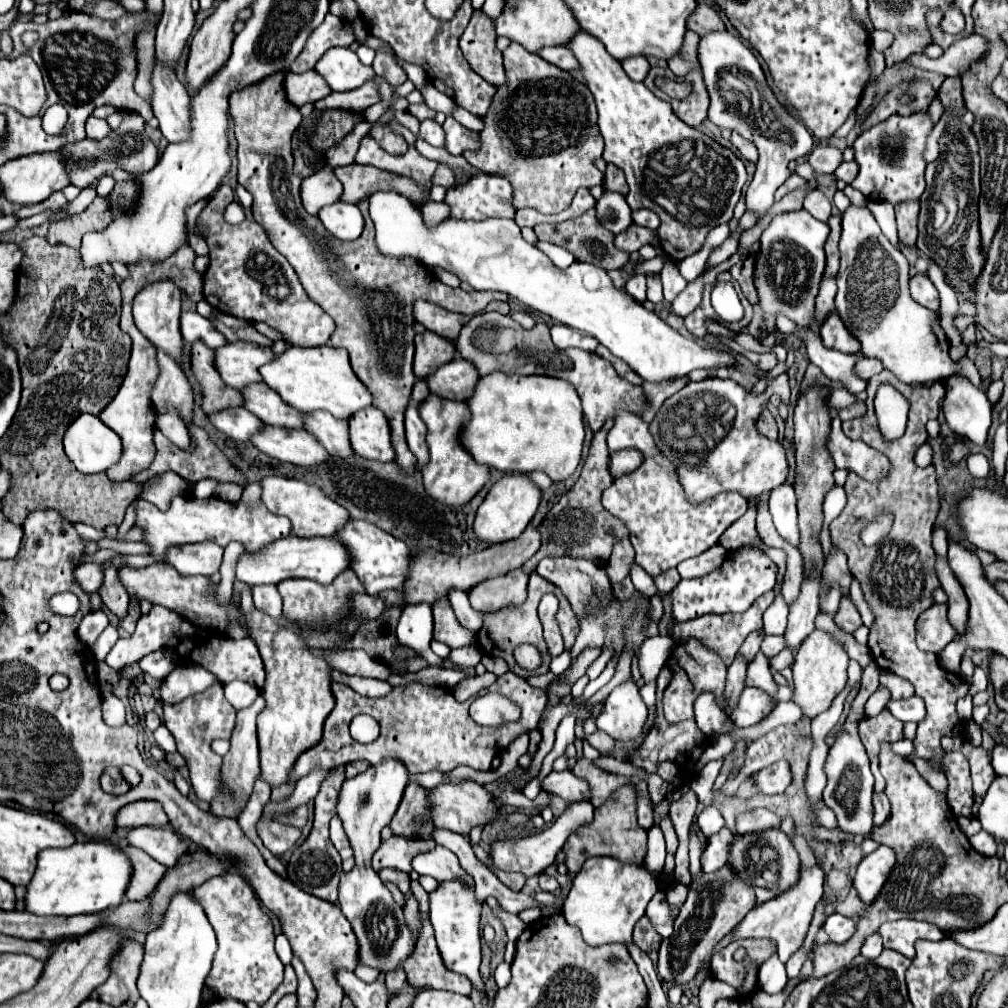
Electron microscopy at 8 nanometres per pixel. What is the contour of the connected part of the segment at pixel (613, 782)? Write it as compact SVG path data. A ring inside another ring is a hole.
M580 758L576 762L576 766L572 768L572 772L578 776L578 778L584 778L588 780L590 788L592 788L592 804L594 808L602 806L606 802L606 798L610 798L618 788L622 786L632 786L636 778L624 778L624 776L618 776L618 774L610 774L606 770L600 770L598 766L594 766L588 758Z

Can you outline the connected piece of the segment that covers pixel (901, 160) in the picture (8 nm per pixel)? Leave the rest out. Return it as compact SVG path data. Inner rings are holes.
M912 112L910 116L894 114L888 120L868 128L854 142L854 160L860 166L860 172L852 186L860 190L868 200L900 204L906 200L920 200L926 180L922 162L922 152L926 150L926 140L934 128L928 112Z

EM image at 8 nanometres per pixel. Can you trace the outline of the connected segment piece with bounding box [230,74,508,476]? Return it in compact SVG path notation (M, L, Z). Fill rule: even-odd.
M284 74L268 76L260 84L254 84L252 88L244 88L230 96L230 116L234 120L234 132L238 140L238 182L254 196L254 204L252 204L254 220L266 230L268 238L272 240L272 246L292 264L306 294L318 306L322 306L324 312L328 312L334 318L336 330L330 338L330 344L348 350L354 374L374 396L372 406L382 410L388 418L390 432L392 432L392 446L396 452L394 462L398 464L402 474L410 476L416 472L416 456L410 452L406 438L404 438L404 410L408 406L410 392L416 382L416 376L412 372L412 356L414 356L412 302L422 298L450 312L474 316L474 314L484 312L490 300L506 300L508 296L502 292L490 292L490 290L468 294L462 288L450 288L446 284L440 284L440 280L434 274L430 274L420 262L412 258L382 256L374 244L374 224L368 216L364 216L366 226L364 226L362 236L354 242L342 242L334 238L332 234L328 234L316 216L306 214L302 208L302 200L300 200L302 178L294 174L294 158L292 158L292 136L296 128L300 126L302 116L296 106L286 104L282 80L284 80Z

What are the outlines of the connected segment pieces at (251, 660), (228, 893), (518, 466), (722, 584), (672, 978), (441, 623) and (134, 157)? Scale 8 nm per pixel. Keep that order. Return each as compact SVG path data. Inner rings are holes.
M154 605L146 616L142 616L138 620L136 632L130 636L130 640L118 640L114 644L114 648L106 656L106 664L112 666L114 670L120 670L128 662L136 662L138 658L142 658L142 656L146 656L146 654L150 654L158 648L176 650L176 654L180 658L204 666L222 684L242 680L242 682L248 682L254 688L260 688L260 690L264 688L266 672L264 672L264 664L262 664L262 658L258 654L258 648L256 648L254 640L249 637L238 640L226 638L226 636L222 636L218 631L210 628L207 628L207 633L206 630L200 632L196 626L186 622L182 616L178 616L176 612L160 605ZM174 640L176 640L176 644L174 644Z
M224 874L194 888L194 896L204 906L218 936L218 950L206 978L206 986L212 988L218 998L234 998L244 1004L250 1000L260 1006L266 1004L284 980L284 964L274 952L272 920L260 908L254 890L240 874Z
M492 372L476 382L474 396L466 400L470 408L470 420L460 432L460 444L478 462L502 472L546 472L554 482L572 476L580 462L584 442L582 406L576 388L560 378L550 376L506 376L504 372Z
M742 548L736 554L728 556L720 568L702 576L680 580L678 586L668 594L672 606L674 622L686 622L694 616L704 614L726 614L726 612L744 612L752 606L752 602L764 592L772 590L776 584L778 568L776 564L758 548Z
M730 866L720 868L714 874L704 874L700 880L692 882L690 896L680 908L680 914L674 922L674 932L670 938L662 940L660 946L660 960L658 960L658 974L664 982L672 984L686 984L690 982L698 970L710 958L714 946L736 928L736 924L754 908L756 896L754 890L742 884Z
M436 600L432 604L432 612L434 612L434 640L450 644L450 648L462 648L476 642L476 632L458 624L448 600Z
M122 112L122 114L124 114L122 124L106 138L102 138L102 140L84 138L80 142L66 146L66 150L70 150L70 154L72 154L72 158L68 160L68 172L70 172L70 182L74 186L88 188L88 186L96 184L100 180L100 176L112 172L114 168L122 168L130 174L138 174L138 172L148 172L156 166L158 150L144 132L142 116L136 112Z

